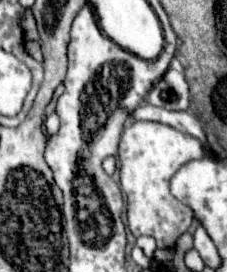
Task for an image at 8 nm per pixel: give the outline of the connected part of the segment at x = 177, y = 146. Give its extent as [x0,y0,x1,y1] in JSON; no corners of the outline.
[116,120,204,248]

